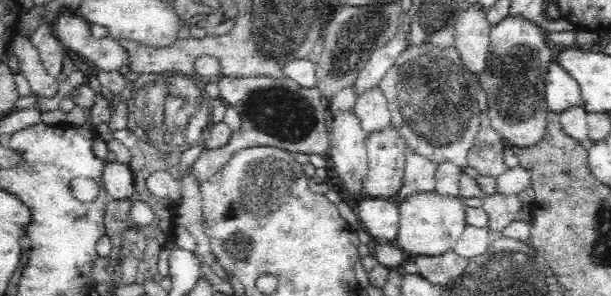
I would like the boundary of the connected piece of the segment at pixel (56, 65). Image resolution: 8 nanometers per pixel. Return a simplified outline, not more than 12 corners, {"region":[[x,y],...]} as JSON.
{"region":[[51,25],[37,26],[28,37],[41,64],[55,78],[65,49]]}

